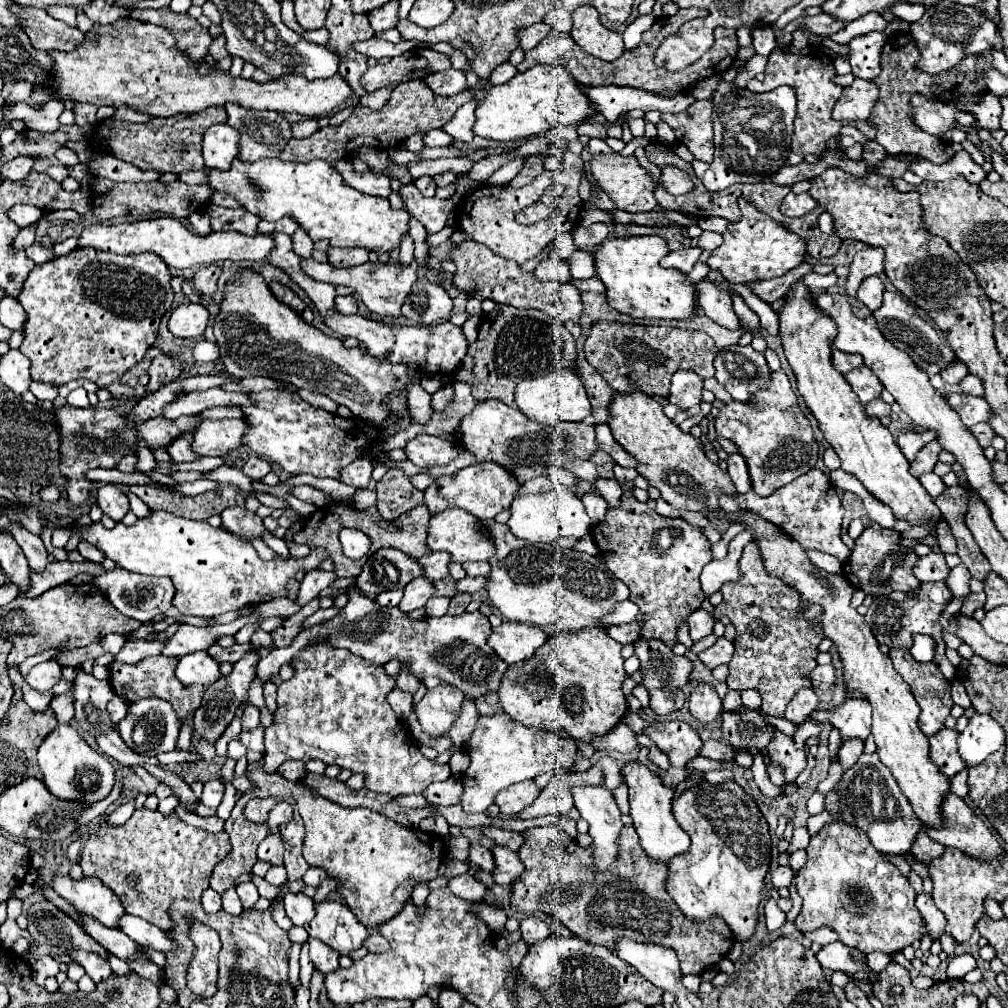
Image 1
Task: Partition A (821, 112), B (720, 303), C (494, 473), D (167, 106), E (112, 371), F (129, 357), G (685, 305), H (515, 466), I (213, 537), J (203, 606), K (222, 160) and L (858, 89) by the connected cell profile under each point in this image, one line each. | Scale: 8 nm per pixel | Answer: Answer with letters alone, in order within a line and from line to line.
A
B
C
D
E F
G
H
I J
K
L

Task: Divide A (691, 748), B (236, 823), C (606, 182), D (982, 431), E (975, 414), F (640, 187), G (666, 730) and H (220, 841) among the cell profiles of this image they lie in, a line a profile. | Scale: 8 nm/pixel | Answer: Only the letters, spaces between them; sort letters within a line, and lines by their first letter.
A G
B
C F
D
E
H

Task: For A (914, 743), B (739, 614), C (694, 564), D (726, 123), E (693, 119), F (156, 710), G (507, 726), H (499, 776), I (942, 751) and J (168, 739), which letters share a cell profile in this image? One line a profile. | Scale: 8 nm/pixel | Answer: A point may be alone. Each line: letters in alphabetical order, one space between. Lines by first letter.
A
B
C
D
E
F J
G H
I

